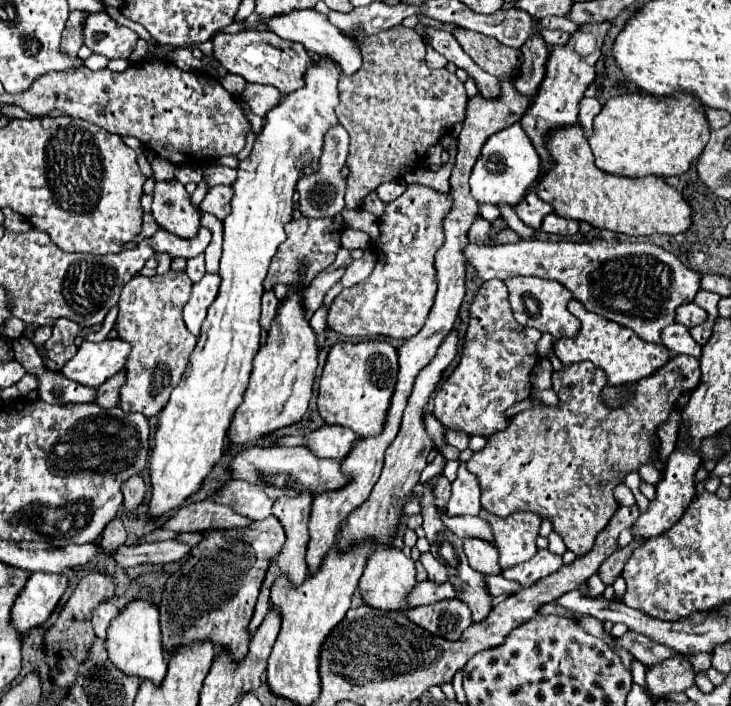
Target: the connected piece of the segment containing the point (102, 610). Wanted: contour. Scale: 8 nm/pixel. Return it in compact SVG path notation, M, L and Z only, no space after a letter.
M102 602L102 604L98 604L98 608L94 608L92 626L94 626L94 632L98 638L106 638L106 628L116 614L118 614L118 606L114 606L112 602Z

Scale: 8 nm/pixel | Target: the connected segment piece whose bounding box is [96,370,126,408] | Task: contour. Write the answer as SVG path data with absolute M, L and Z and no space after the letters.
M126 370L114 374L110 380L106 380L106 384L102 384L98 388L98 404L104 408L114 408L118 406L118 390L122 388L122 384L126 382Z

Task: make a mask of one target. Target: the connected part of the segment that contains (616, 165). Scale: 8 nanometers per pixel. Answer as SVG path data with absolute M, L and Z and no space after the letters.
M644 92L636 94L622 94L610 98L602 112L594 118L594 132L588 138L590 148L596 158L596 166L604 172L618 174L618 176L678 176L688 170L690 162L696 160L710 136L710 126L706 124L706 114L702 104L698 104L696 96L686 96L684 92L678 92L678 96L650 96Z

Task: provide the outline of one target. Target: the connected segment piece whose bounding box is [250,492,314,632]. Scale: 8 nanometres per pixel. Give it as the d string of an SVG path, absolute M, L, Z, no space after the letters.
M302 492L302 496L280 496L280 498L274 502L272 514L278 516L278 520L280 520L282 526L284 526L286 544L282 546L282 552L278 552L278 556L270 562L270 568L268 568L268 572L266 572L266 580L262 582L262 588L260 588L260 596L258 596L258 602L256 602L254 616L252 616L252 620L250 620L250 632L254 632L254 630L262 624L264 616L266 616L268 610L270 610L270 588L272 588L272 582L276 580L276 576L278 576L278 574L288 574L294 584L302 584L302 580L304 580L306 574L308 574L306 544L310 542L308 518L310 518L312 502L314 502L314 496L310 496L310 492Z

